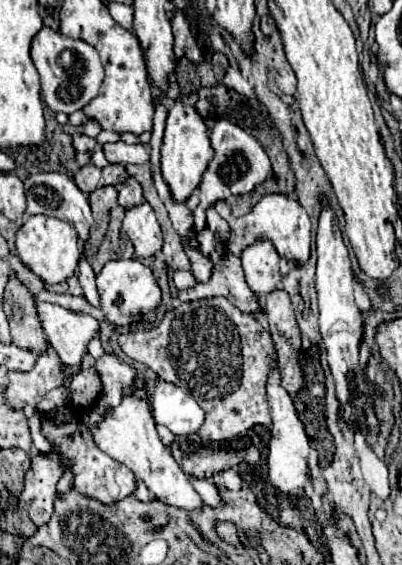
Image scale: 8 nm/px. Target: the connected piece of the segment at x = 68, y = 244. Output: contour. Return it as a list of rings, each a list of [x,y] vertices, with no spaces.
[[[29,216],[17,232],[17,256],[47,286],[61,284],[69,276],[73,276],[79,262],[79,254],[81,250],[79,250],[79,238],[75,234],[75,228],[59,218]]]

